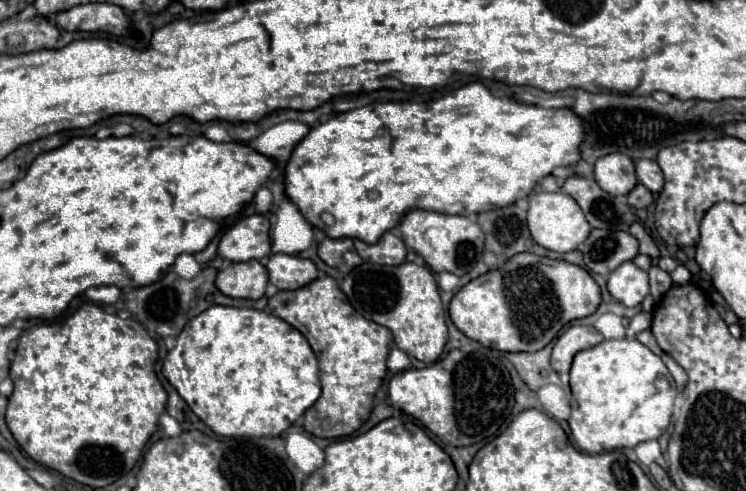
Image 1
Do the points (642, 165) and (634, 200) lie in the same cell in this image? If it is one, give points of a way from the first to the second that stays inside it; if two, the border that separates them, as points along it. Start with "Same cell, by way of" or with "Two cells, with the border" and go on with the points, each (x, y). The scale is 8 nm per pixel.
Two cells, with the border (638, 183), (641, 183), (643, 186), (646, 186), (655, 196)

